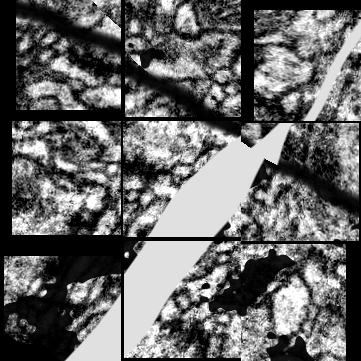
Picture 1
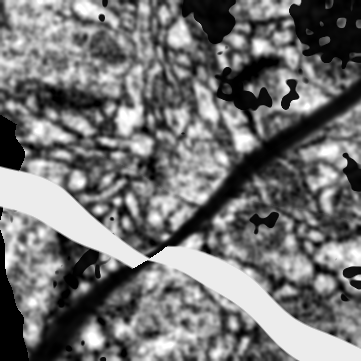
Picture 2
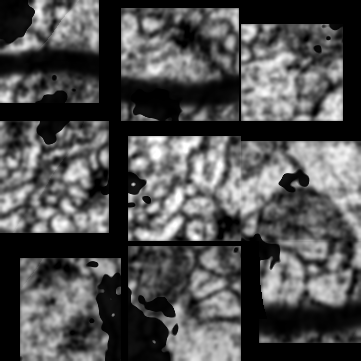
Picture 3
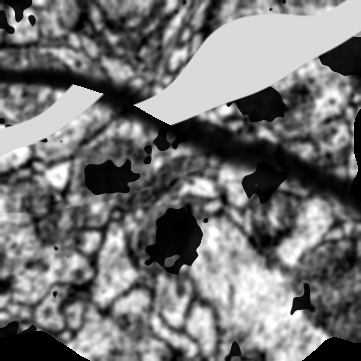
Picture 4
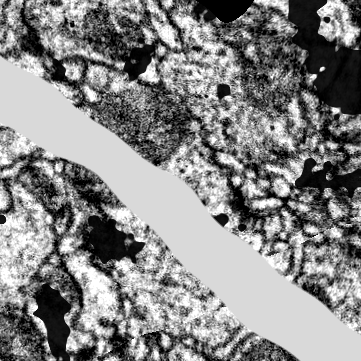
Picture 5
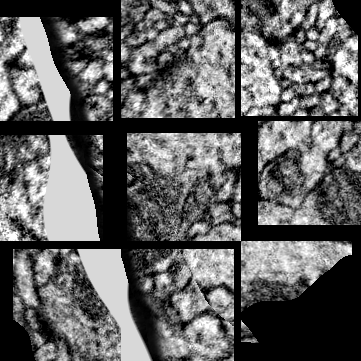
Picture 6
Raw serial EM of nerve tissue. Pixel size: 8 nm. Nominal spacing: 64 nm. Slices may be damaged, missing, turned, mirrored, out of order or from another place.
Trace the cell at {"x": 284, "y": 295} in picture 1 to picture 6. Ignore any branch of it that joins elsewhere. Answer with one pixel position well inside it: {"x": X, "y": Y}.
{"x": 32, "y": 86}

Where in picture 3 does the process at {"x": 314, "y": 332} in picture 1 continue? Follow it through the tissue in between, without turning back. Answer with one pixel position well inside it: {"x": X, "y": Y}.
{"x": 314, "y": 244}

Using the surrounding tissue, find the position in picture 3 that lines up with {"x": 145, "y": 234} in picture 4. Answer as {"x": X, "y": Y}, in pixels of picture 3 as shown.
{"x": 167, "y": 256}

